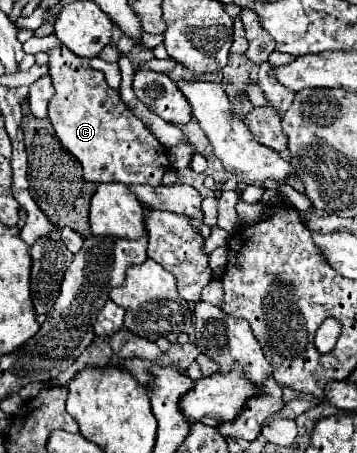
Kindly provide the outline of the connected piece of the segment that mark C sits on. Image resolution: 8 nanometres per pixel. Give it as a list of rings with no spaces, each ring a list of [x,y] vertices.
[[[64,45],[48,51],[48,67],[54,85],[54,97],[48,105],[48,119],[62,147],[72,153],[84,171],[84,179],[92,183],[148,183],[158,185],[170,161],[166,149],[152,131],[130,113],[120,95],[106,83],[104,73],[88,65],[88,61],[70,53]]]

